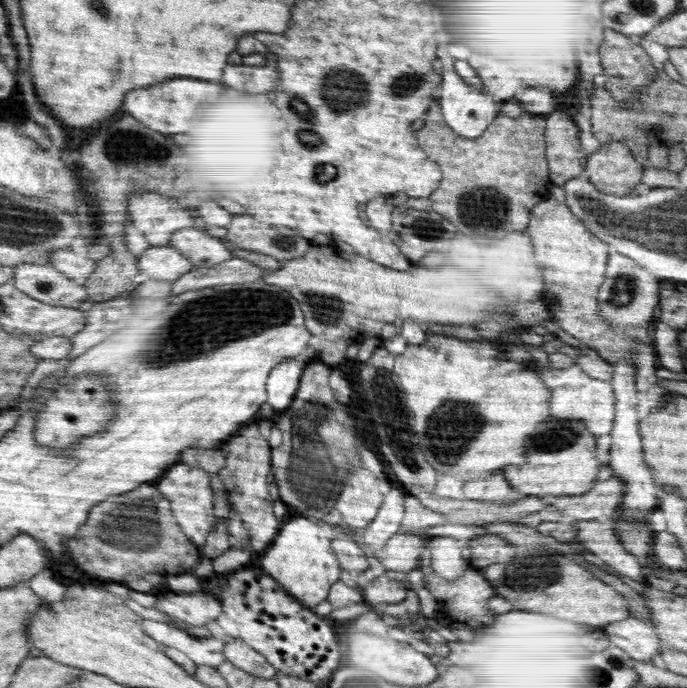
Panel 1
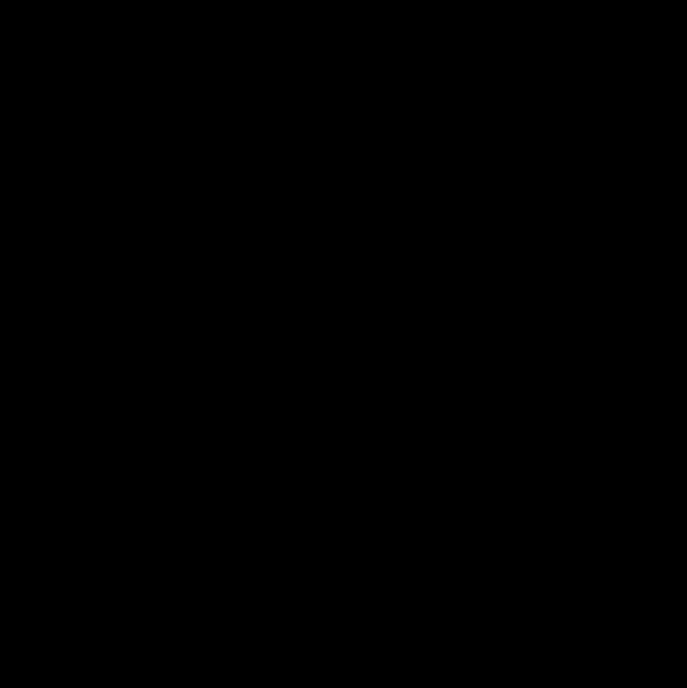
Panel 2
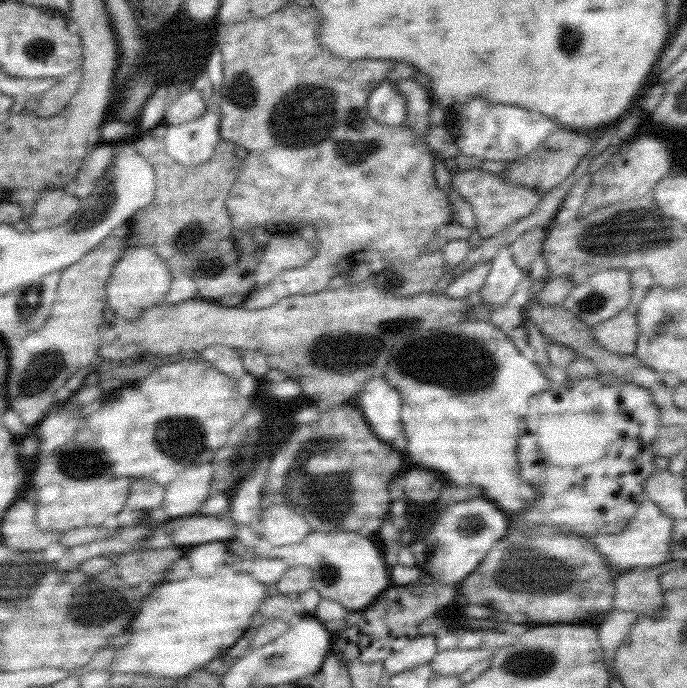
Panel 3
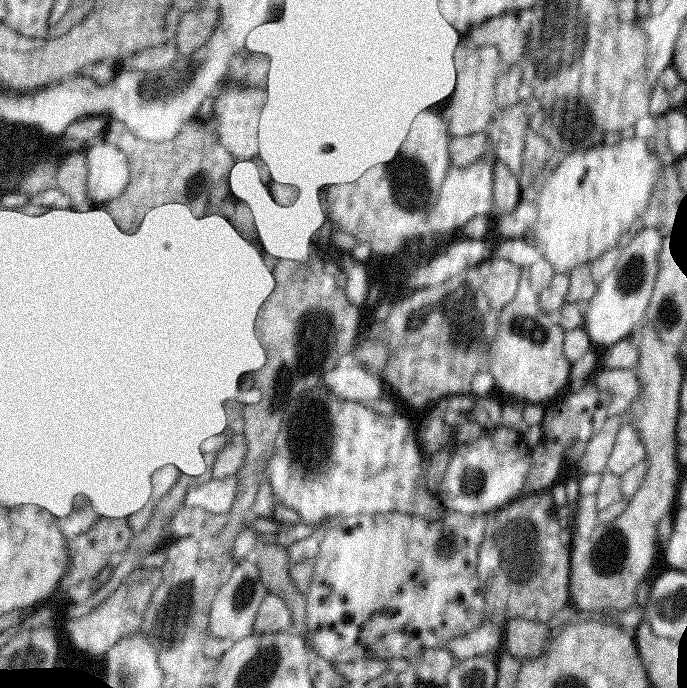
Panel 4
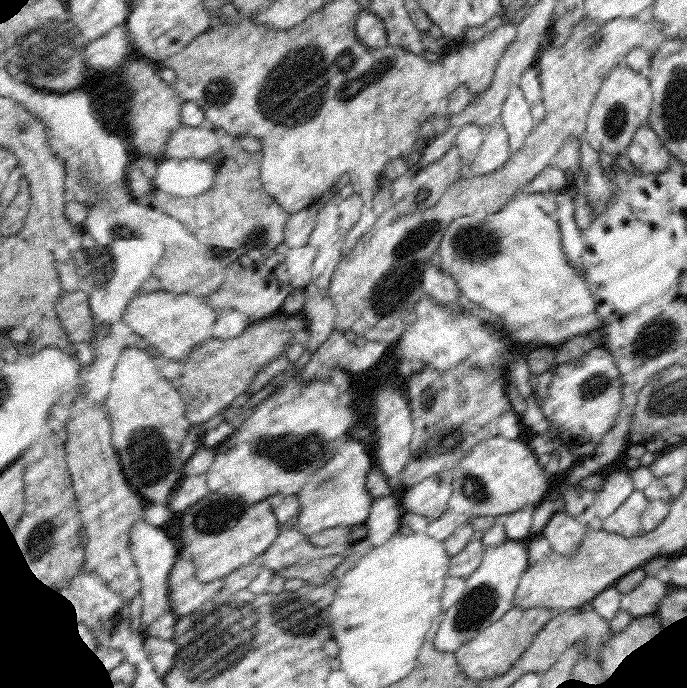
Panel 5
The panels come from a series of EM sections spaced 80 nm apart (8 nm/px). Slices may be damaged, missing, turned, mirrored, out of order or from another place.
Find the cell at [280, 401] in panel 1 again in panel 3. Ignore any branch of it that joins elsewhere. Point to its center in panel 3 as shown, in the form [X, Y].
[378, 402]

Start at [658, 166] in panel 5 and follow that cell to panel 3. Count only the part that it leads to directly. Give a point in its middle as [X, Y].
[617, 336]

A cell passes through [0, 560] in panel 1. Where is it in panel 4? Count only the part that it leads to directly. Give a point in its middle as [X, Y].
[525, 637]

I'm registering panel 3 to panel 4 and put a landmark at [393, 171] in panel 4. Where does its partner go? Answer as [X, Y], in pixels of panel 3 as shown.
[165, 417]

